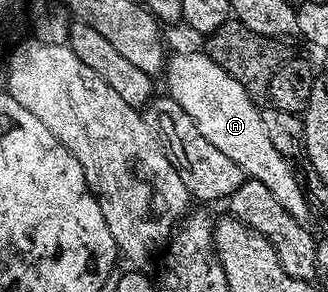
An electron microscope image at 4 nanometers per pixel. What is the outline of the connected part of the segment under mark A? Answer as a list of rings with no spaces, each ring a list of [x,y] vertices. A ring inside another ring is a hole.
[[[204,52],[198,54],[177,54],[168,59],[163,75],[163,81],[169,85],[168,97],[174,98],[191,116],[195,128],[223,152],[223,156],[231,156],[239,168],[248,177],[259,180],[259,184],[265,184],[268,191],[287,208],[291,216],[298,220],[309,218],[309,209],[305,203],[305,197],[301,191],[298,171],[290,159],[285,158],[279,152],[275,152],[275,144],[271,144],[271,136],[267,136],[267,128],[263,128],[261,110],[258,103],[215,60],[211,60]]]

